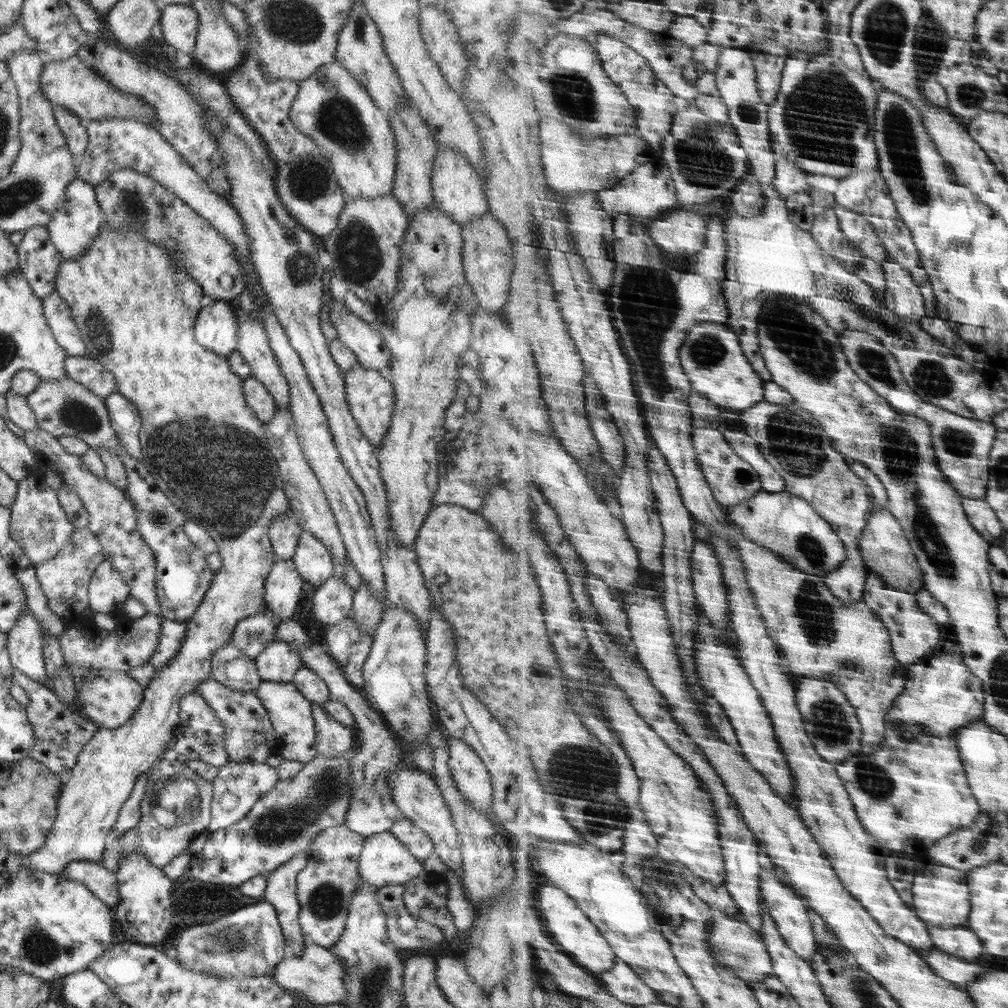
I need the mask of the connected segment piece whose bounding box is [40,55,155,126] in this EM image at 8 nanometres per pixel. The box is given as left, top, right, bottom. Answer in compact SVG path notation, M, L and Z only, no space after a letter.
M72 55L64 60L54 60L44 63L40 77L41 91L52 105L60 106L77 116L84 124L98 122L102 119L126 117L148 124L153 118L153 108L139 96L129 92L121 92L110 82L104 80L93 66L88 66L79 56Z

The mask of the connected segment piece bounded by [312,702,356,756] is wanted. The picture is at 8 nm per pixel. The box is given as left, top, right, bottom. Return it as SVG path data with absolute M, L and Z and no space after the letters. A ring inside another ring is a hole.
M312 702L315 729L317 732L315 746L317 752L324 756L339 756L339 754L349 753L352 746L355 746L355 737L349 727L336 722L332 716L323 709L323 705Z

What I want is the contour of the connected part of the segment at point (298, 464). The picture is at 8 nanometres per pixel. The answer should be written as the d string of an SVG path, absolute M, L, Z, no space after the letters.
M278 407L272 422L266 423L265 426L266 440L269 442L270 452L279 468L279 475L282 479L284 495L290 505L292 520L300 525L302 531L305 530L313 534L330 551L333 576L343 576L347 550L326 496L300 446L291 413L286 408Z

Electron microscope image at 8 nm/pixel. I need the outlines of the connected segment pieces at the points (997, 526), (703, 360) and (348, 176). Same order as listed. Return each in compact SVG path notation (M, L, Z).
M986 499L963 500L969 519L975 524L975 527L983 533L984 538L989 543L996 542L1000 536L1006 536L1004 532L1003 521L999 517L995 508Z
M706 322L696 326L690 332L688 344L684 344L680 353L684 369L688 368L688 376L692 376L694 390L708 396L712 402L734 410L748 410L766 398L766 381L760 377L755 366L748 359L747 353L740 344L738 334L734 334L728 326Z
M338 61L323 64L308 78L299 80L289 115L300 132L315 140L317 152L330 163L346 196L371 199L391 194L396 139L388 120L389 114L376 106L352 73Z

